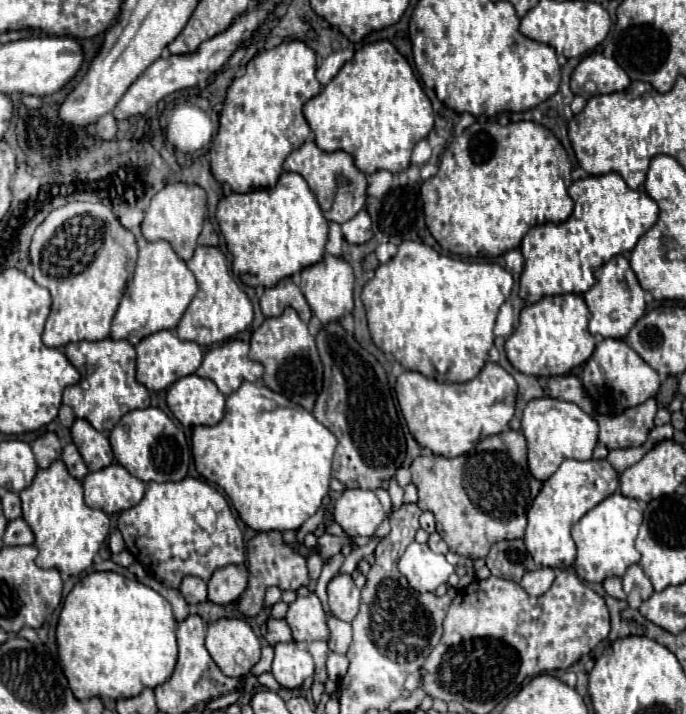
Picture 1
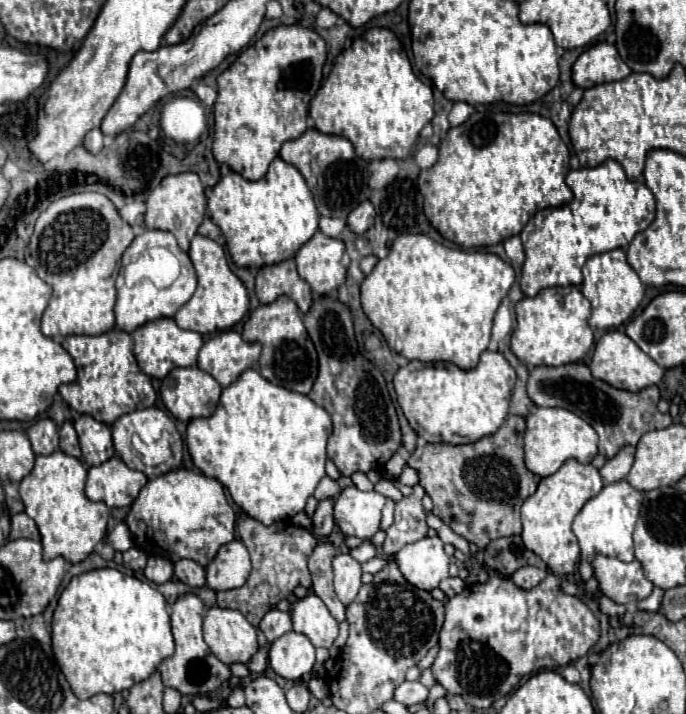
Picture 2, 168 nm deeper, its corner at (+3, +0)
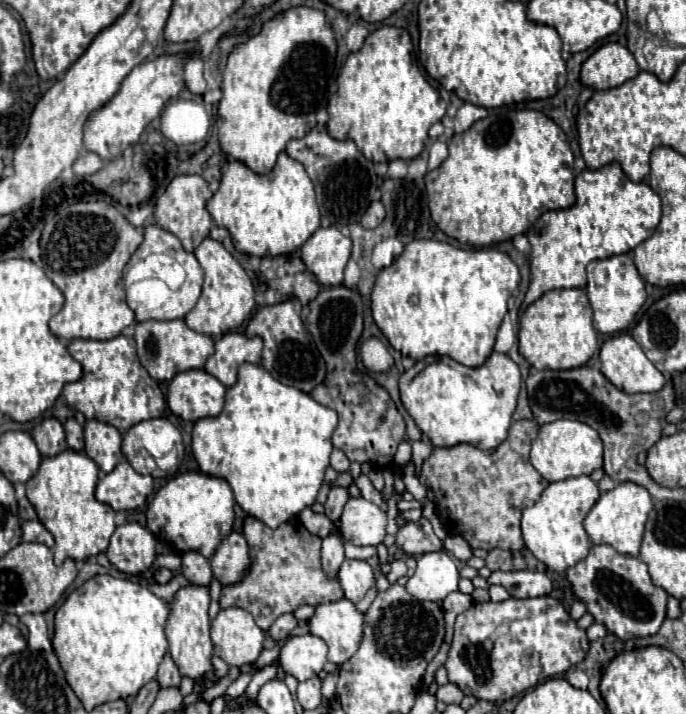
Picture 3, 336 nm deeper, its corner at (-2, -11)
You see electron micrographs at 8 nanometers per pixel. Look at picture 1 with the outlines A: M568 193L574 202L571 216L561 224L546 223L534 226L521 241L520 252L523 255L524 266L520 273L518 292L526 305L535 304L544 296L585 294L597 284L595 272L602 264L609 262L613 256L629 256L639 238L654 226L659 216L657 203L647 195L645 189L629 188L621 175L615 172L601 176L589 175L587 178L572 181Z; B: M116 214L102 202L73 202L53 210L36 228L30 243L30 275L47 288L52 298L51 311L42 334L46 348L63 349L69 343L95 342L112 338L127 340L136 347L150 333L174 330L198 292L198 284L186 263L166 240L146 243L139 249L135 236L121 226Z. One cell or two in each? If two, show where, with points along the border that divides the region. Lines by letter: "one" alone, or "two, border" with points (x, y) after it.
A: one
B: two, border (137, 258), (131, 278), (112, 317), (109, 331), (110, 336)

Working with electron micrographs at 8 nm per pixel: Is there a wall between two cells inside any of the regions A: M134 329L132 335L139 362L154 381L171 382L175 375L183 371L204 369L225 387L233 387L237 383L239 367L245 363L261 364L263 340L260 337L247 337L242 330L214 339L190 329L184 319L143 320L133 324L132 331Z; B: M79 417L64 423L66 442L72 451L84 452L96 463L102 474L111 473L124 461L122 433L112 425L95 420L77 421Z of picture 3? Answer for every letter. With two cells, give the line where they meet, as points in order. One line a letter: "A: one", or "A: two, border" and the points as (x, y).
A: two, border (215, 339), (213, 341), (213, 350), (203, 364), (204, 368)
B: two, border (83, 423), (83, 437), (84, 451)

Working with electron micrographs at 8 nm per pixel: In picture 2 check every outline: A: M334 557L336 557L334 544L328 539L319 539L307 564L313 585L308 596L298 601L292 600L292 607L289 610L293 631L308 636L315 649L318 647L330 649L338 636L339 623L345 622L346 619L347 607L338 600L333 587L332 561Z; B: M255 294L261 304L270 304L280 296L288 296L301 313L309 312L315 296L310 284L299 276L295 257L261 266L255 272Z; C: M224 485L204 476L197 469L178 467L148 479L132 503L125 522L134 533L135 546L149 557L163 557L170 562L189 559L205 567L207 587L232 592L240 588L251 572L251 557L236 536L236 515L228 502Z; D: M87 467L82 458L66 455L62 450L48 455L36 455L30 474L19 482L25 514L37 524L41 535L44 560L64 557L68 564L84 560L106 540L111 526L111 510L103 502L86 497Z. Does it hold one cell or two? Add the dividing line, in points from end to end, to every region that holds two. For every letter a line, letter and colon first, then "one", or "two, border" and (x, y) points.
A: two, border (310, 592), (322, 601), (339, 622)
B: one
C: two, border (236, 536), (224, 543), (215, 552), (206, 566)
D: one

